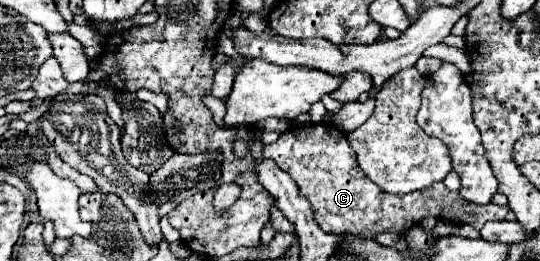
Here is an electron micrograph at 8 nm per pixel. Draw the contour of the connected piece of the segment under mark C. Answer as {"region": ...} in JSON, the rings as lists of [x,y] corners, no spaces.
{"region":[[[333,124],[293,126],[283,132],[277,142],[263,144],[263,156],[271,158],[295,180],[299,192],[309,200],[319,228],[327,234],[353,234],[363,238],[371,238],[377,232],[403,234],[411,226],[419,224],[425,216],[451,224],[469,224],[475,230],[481,230],[485,222],[505,220],[505,214],[509,212],[507,206],[497,206],[493,202],[483,206],[467,202],[463,196],[459,196],[459,192],[447,190],[443,182],[397,196],[381,192],[357,164],[355,152],[351,152],[343,130]]]}

